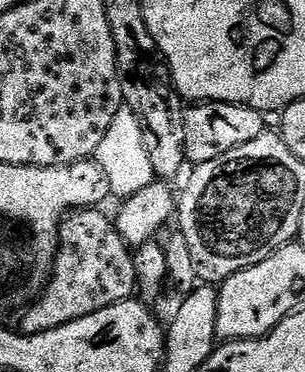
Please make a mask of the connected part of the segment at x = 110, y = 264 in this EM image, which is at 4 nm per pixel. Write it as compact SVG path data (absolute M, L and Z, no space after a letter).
M101 207L75 208L62 220L57 229L57 247L54 254L54 263L46 281L42 295L33 301L21 313L21 331L28 336L38 332L56 330L73 320L84 318L88 314L96 314L96 310L104 310L121 300L129 300L135 295L138 279L134 269L134 257L131 249L118 232L117 223L102 213Z

